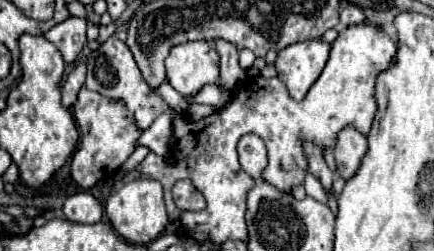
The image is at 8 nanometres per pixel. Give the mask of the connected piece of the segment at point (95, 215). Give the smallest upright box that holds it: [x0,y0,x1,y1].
[63,191,103,225]

